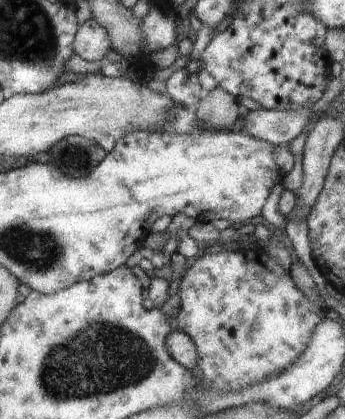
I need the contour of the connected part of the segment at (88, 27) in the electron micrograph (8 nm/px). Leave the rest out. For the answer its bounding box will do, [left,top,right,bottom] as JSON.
[73,19,110,62]

